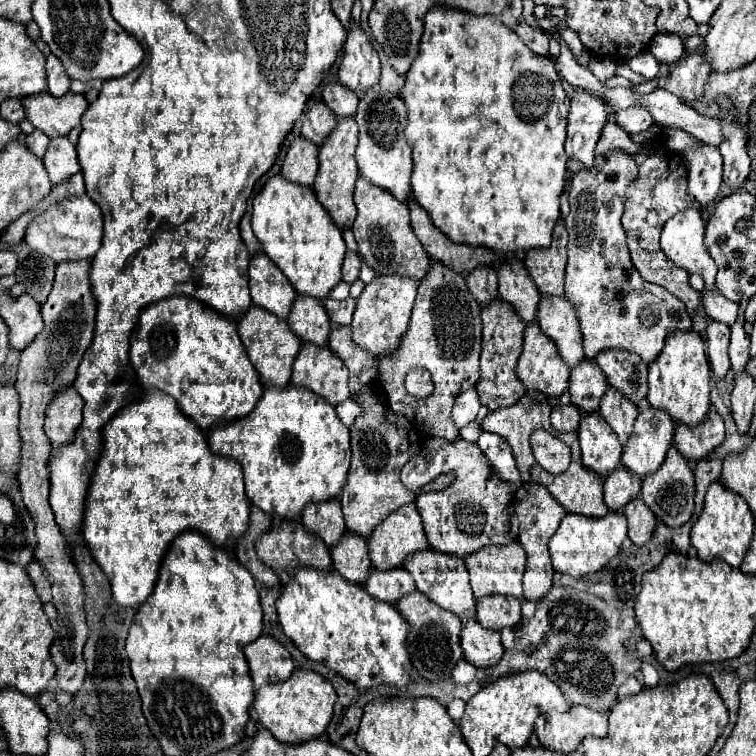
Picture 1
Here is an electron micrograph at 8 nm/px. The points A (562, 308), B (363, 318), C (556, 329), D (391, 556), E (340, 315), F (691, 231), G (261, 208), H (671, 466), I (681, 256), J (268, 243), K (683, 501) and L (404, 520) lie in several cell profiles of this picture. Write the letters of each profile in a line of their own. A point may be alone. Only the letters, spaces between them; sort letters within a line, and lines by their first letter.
A C
B
D L
E
F I
G J
H K

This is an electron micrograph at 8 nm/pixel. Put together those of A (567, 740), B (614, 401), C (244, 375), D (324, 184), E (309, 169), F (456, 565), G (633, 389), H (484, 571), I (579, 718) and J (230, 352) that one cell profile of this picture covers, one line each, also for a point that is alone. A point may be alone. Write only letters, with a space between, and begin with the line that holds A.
A I
B
C J
D
E
F
G
H

